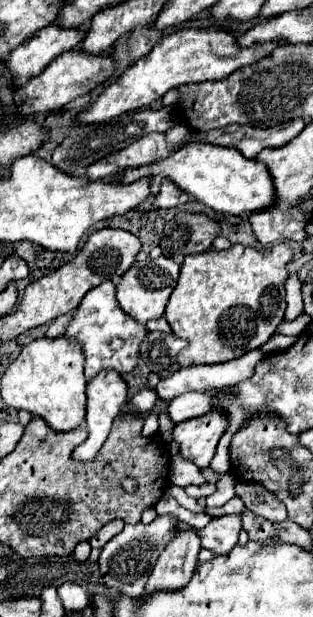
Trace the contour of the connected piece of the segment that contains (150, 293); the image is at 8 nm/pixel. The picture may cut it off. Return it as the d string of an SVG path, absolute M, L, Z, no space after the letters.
M158 257L158 259L146 259L144 265L134 263L128 273L124 273L120 285L118 285L118 303L124 309L126 315L130 315L134 321L146 325L146 321L162 317L168 297L176 287L180 273L180 263L168 259L168 257Z

